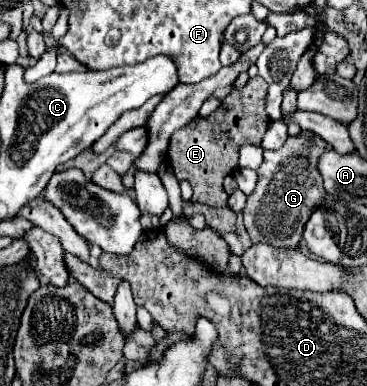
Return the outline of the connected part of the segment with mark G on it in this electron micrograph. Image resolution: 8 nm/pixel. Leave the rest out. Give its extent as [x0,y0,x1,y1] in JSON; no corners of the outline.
[242,133,330,247]

